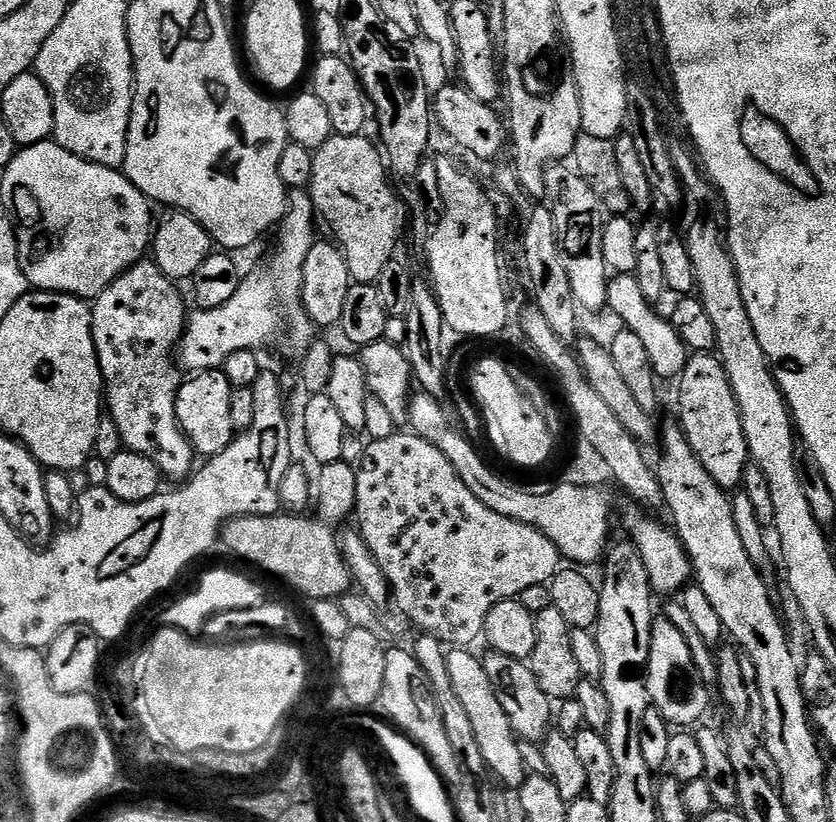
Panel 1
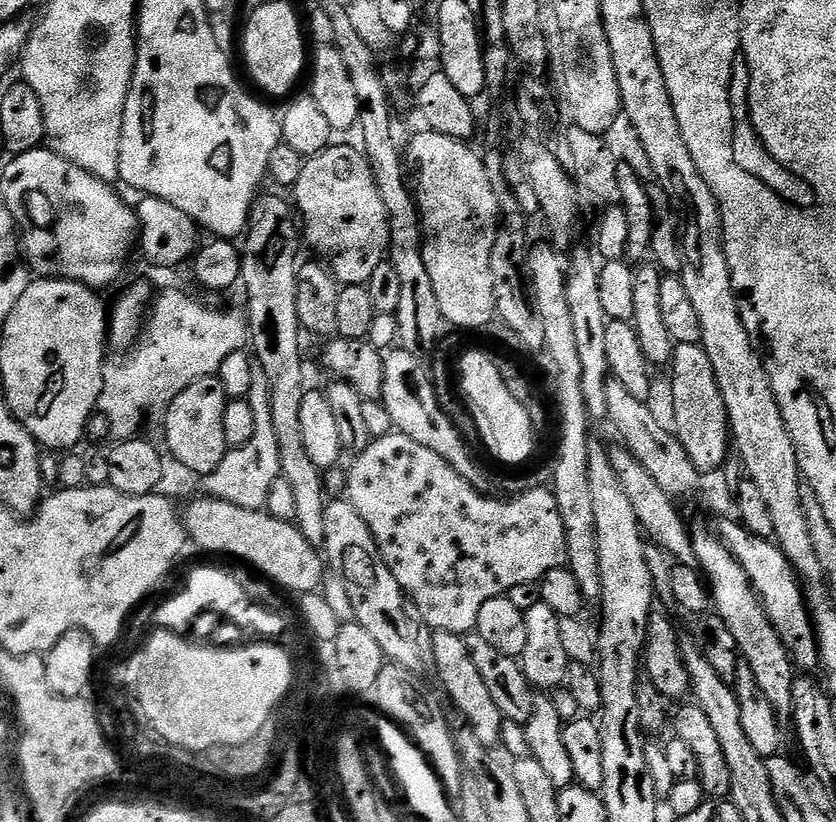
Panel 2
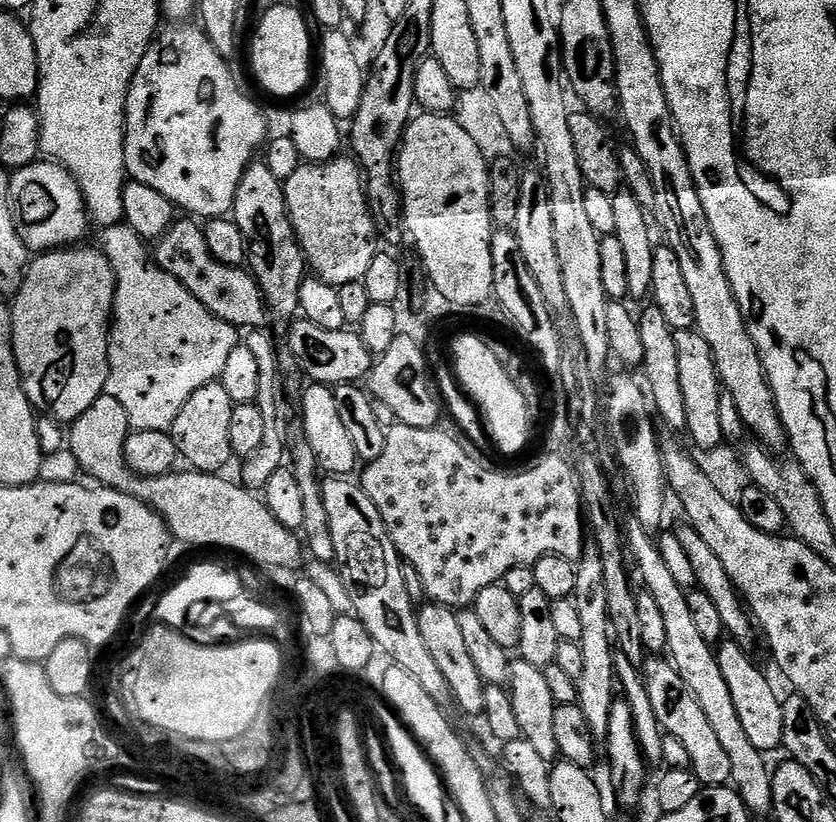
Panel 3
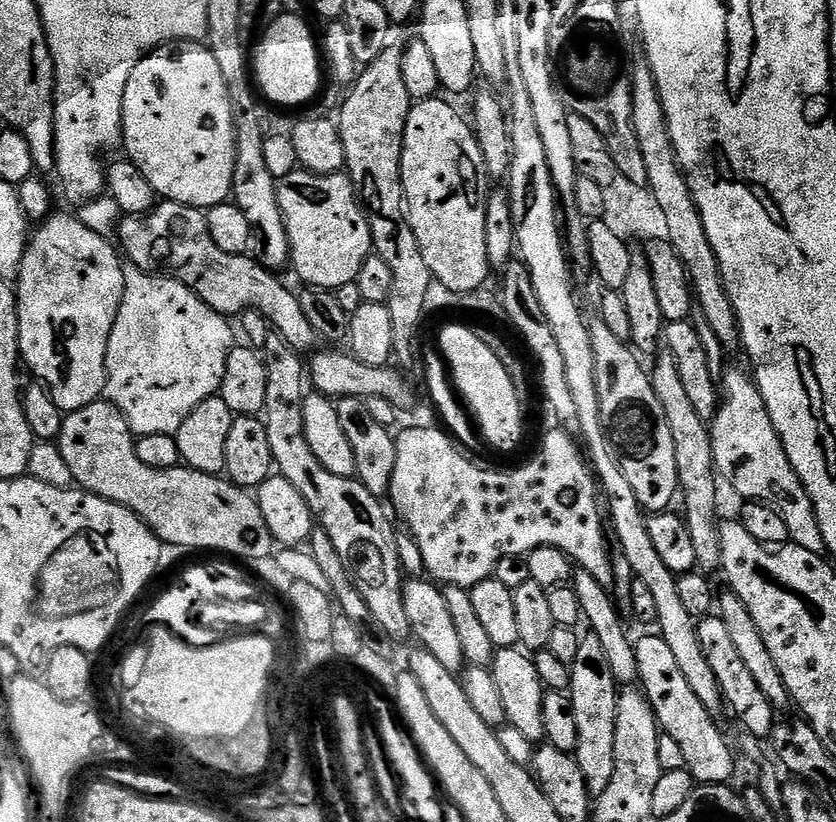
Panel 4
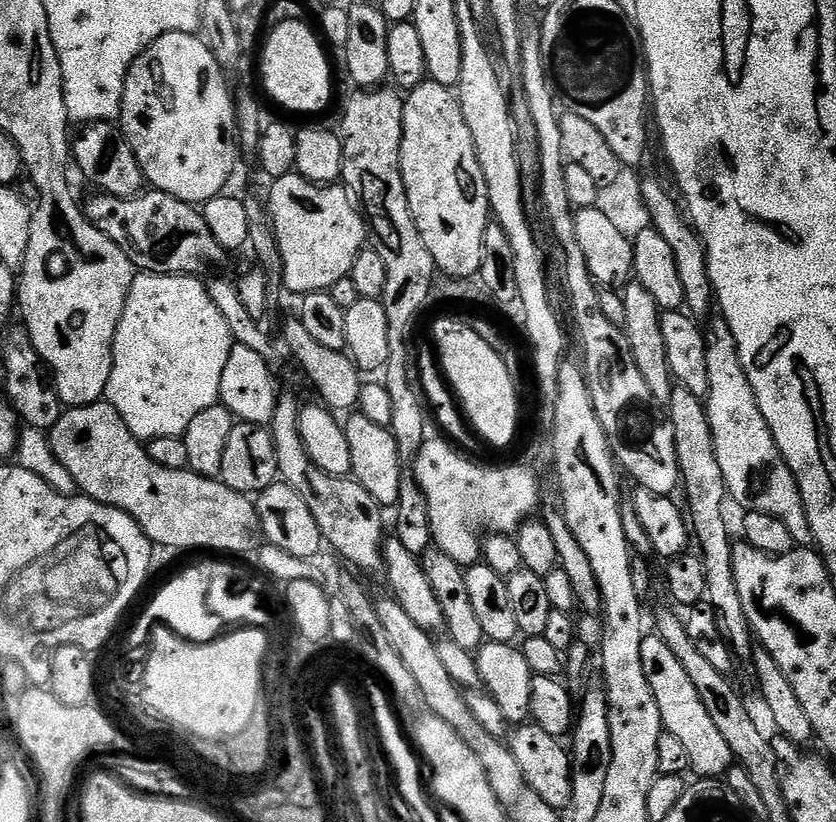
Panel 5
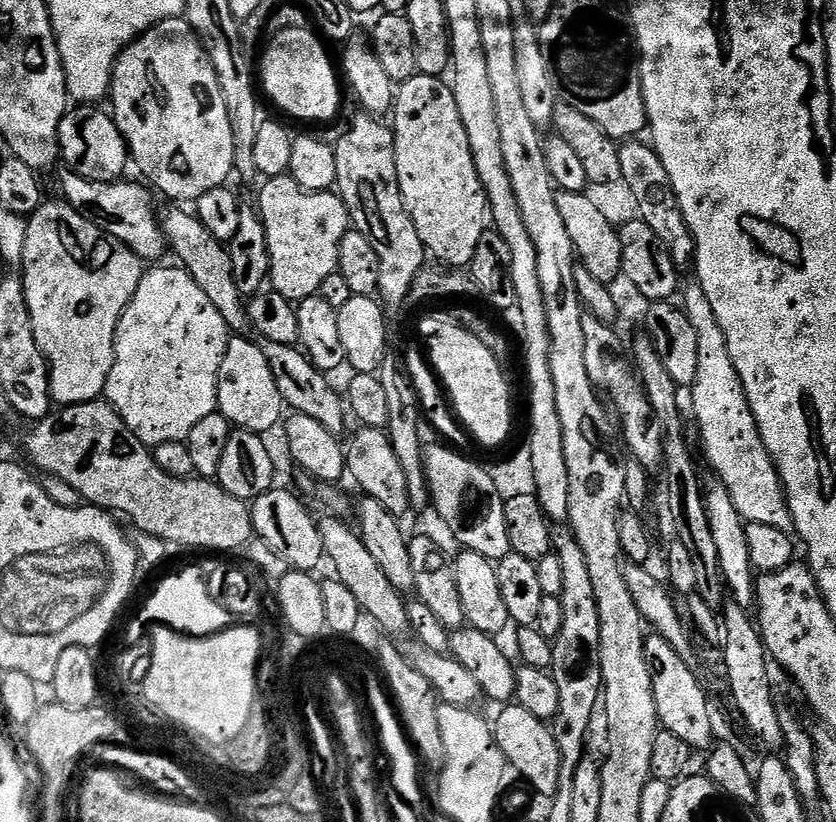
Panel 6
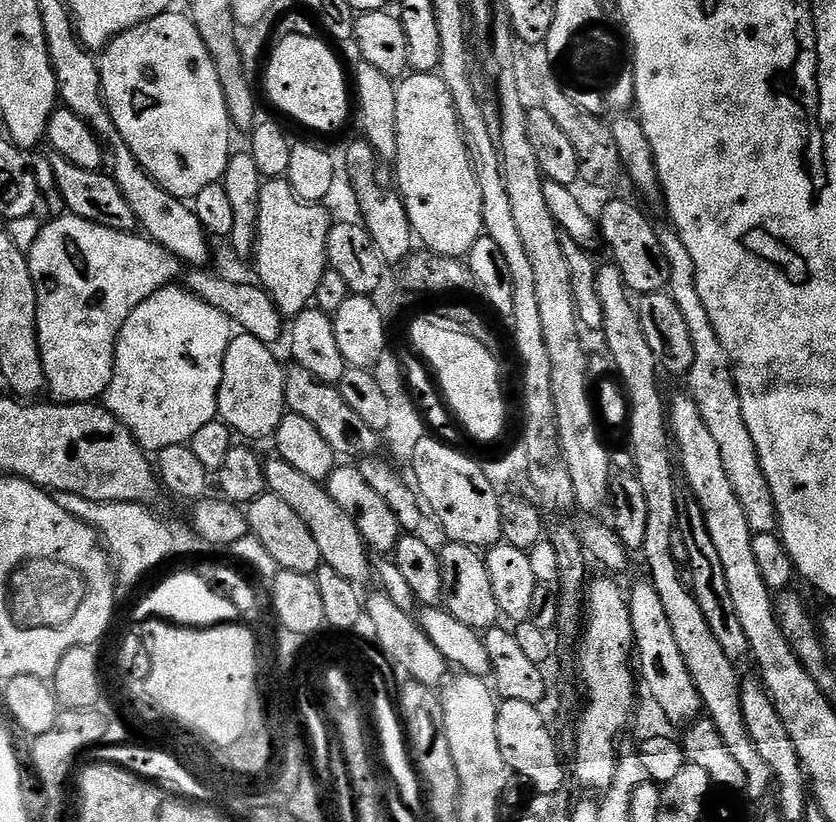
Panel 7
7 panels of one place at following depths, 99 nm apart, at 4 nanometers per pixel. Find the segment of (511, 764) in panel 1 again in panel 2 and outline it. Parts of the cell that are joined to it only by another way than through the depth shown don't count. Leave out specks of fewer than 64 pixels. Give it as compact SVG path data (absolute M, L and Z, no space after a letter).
M436 632L432 637L430 658L436 662L436 670L445 688L460 707L461 714L468 719L465 720L467 727L472 728L484 744L499 745L500 731L505 719L501 716L498 706L494 706L494 698L490 698L490 690L486 688L486 682L482 680L482 674L474 664L467 639L464 636L455 636L452 632Z

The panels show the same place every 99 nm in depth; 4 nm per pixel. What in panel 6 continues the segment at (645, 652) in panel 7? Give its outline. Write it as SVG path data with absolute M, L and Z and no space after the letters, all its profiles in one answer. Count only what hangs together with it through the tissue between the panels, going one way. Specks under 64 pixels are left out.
M649 635L644 642L644 649L646 650L646 666L650 666L650 674L653 676L654 706L658 710L659 727L665 732L675 734L677 738L682 738L682 742L686 742L686 746L690 746L694 750L711 749L714 744L712 735L715 734L716 728L712 725L712 708L708 705L708 696L704 693L699 678L696 677L697 673L690 666L686 666L686 662L682 662L682 658L678 658L678 654L674 654L670 642L666 642L661 636Z

